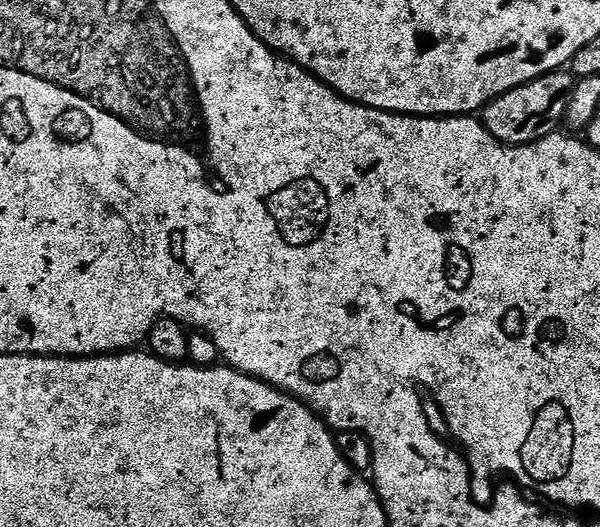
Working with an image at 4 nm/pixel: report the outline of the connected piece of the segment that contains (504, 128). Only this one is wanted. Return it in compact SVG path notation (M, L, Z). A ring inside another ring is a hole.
M557 70L494 98L482 109L484 128L498 142L517 146L553 135L561 127L576 81L571 71Z

